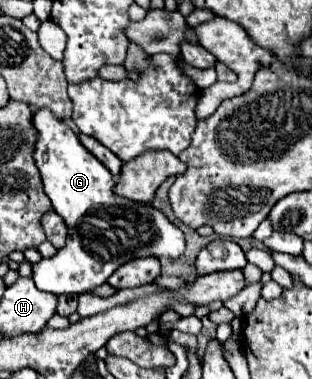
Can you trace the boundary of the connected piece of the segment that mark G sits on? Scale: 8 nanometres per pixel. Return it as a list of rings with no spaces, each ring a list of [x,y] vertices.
[[[41,108],[33,116],[33,124],[39,132],[35,148],[35,164],[41,172],[43,190],[49,196],[57,214],[65,220],[69,228],[69,238],[65,246],[57,250],[55,256],[43,258],[33,266],[33,280],[39,290],[53,294],[83,294],[105,284],[107,278],[119,266],[123,266],[133,258],[155,256],[155,258],[177,260],[181,258],[181,254],[185,254],[185,234],[173,222],[169,222],[169,218],[155,206],[117,196],[113,190],[115,188],[113,174],[109,174],[109,170],[79,142],[75,132],[65,122],[59,122],[47,108]]]

